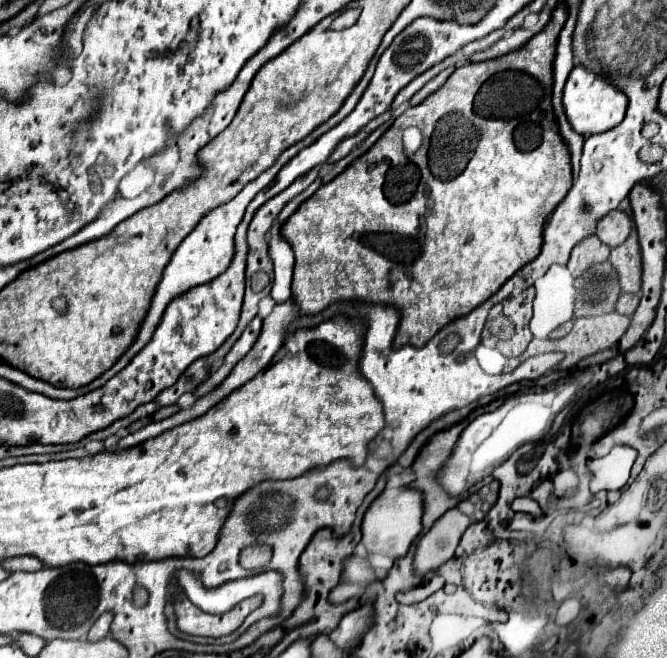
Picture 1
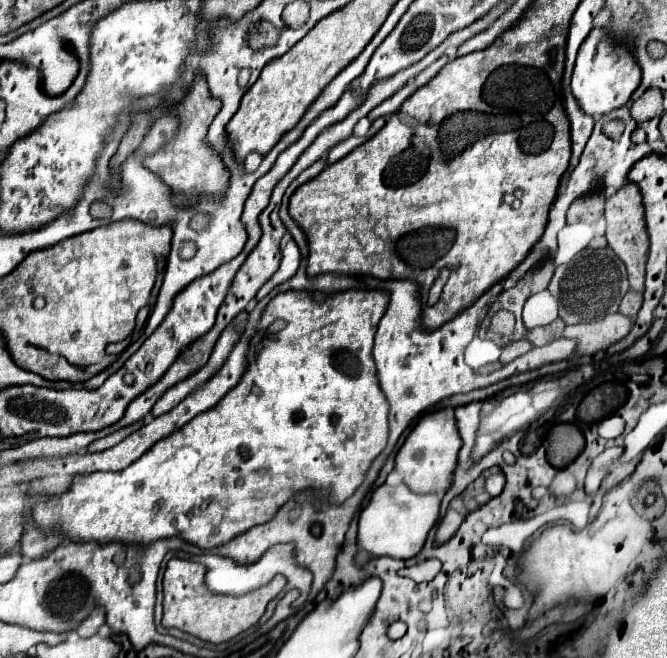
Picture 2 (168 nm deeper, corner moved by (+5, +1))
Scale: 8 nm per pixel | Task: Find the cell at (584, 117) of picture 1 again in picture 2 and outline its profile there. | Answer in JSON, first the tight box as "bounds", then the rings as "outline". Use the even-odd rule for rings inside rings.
{"bounds":[572,27,642,117],"outline":[[[594,27],[578,51],[578,59],[572,75],[572,93],[580,103],[580,107],[592,117],[606,115],[626,105],[630,95],[640,85],[640,81],[642,81],[642,71],[634,59],[632,47],[612,39],[608,35],[608,29]]]}

